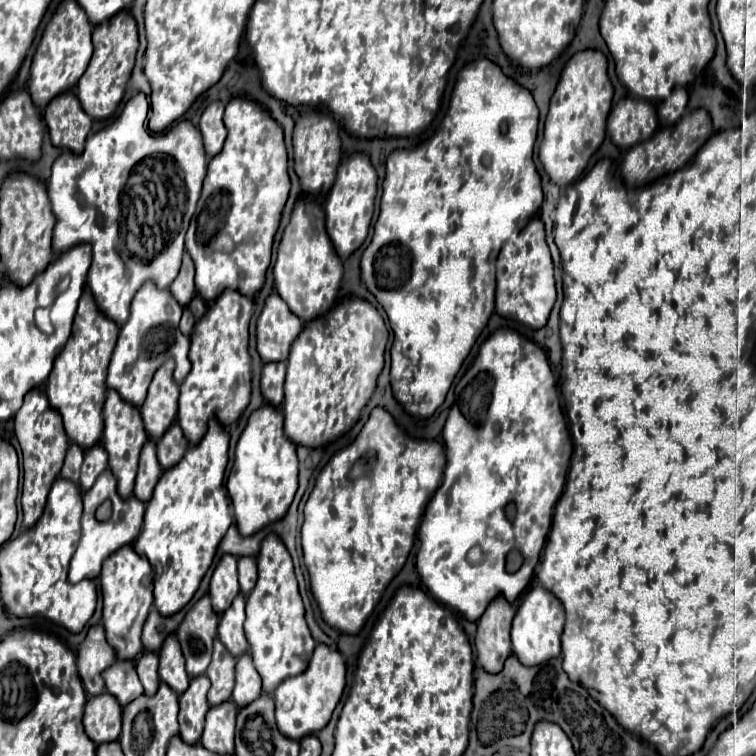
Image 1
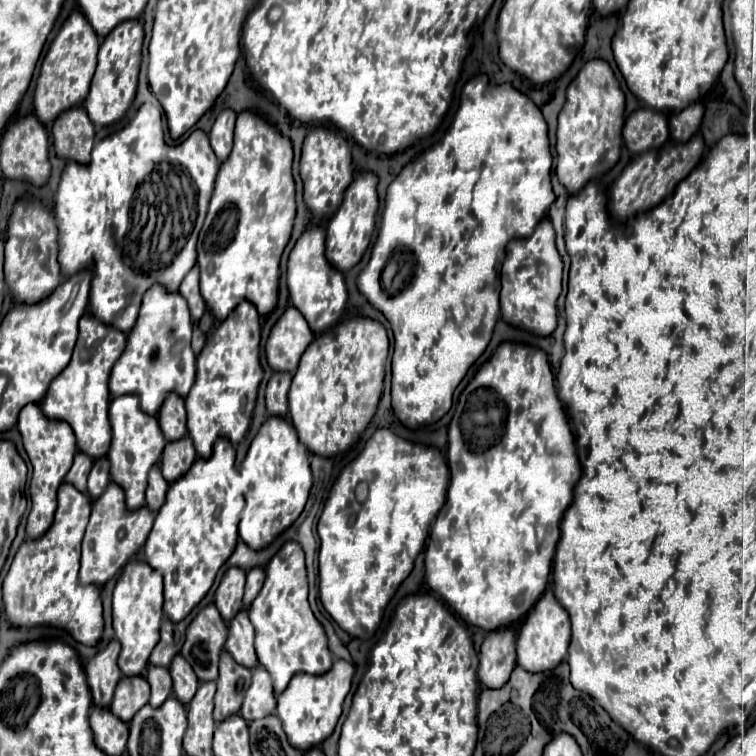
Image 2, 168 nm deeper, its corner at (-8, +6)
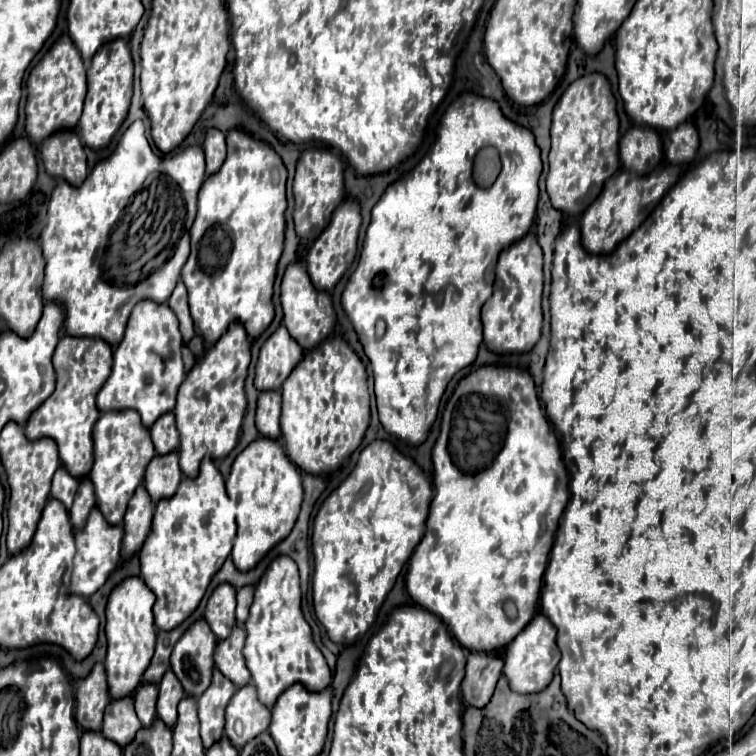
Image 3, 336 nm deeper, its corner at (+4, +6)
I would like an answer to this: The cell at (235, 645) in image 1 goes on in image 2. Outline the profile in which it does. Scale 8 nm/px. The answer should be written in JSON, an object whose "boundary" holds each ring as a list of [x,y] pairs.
{"boundary":[[[244,608],[230,620],[230,634],[224,648],[238,664],[246,668],[258,666],[258,658],[254,652],[254,626],[248,620],[248,612]]]}

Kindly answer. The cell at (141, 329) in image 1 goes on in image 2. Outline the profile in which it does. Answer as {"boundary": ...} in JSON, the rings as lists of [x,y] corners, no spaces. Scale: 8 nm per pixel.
{"boundary":[[[150,286],[142,298],[136,326],[128,332],[126,350],[110,374],[112,396],[136,394],[146,414],[156,414],[168,392],[186,396],[194,382],[196,354],[190,346],[192,316],[186,298],[180,292],[168,292],[164,286]]]}

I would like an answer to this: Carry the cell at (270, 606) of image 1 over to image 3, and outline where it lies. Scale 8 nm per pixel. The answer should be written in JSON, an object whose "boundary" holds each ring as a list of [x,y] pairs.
{"boundary":[[[278,556],[256,584],[250,618],[244,624],[248,634],[244,646],[246,666],[258,690],[258,700],[266,708],[272,708],[278,696],[292,684],[302,684],[308,692],[324,692],[332,680],[332,672],[312,640],[312,630],[302,616],[300,604],[298,566],[290,556]]]}

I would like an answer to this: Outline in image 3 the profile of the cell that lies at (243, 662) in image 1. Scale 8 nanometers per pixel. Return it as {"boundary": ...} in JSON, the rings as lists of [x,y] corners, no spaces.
{"boundary":[[[252,684],[236,690],[226,706],[226,726],[224,734],[236,746],[244,748],[244,742],[256,738],[256,734],[266,732],[270,726],[270,710],[256,698],[256,688]]]}

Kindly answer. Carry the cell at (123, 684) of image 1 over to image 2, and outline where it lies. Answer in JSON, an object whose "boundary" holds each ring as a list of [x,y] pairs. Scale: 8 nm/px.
{"boundary":[[[122,676],[114,700],[110,704],[110,710],[124,722],[130,722],[132,716],[148,702],[150,698],[150,686],[144,676]]]}

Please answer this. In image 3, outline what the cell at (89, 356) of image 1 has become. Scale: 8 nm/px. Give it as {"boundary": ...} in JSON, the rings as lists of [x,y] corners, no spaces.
{"boundary":[[[62,336],[56,346],[52,364],[56,372],[56,390],[38,410],[32,412],[24,434],[28,440],[52,438],[58,446],[62,466],[74,478],[84,478],[92,470],[92,428],[100,418],[100,410],[96,408],[96,394],[112,372],[112,348],[98,338]]]}

